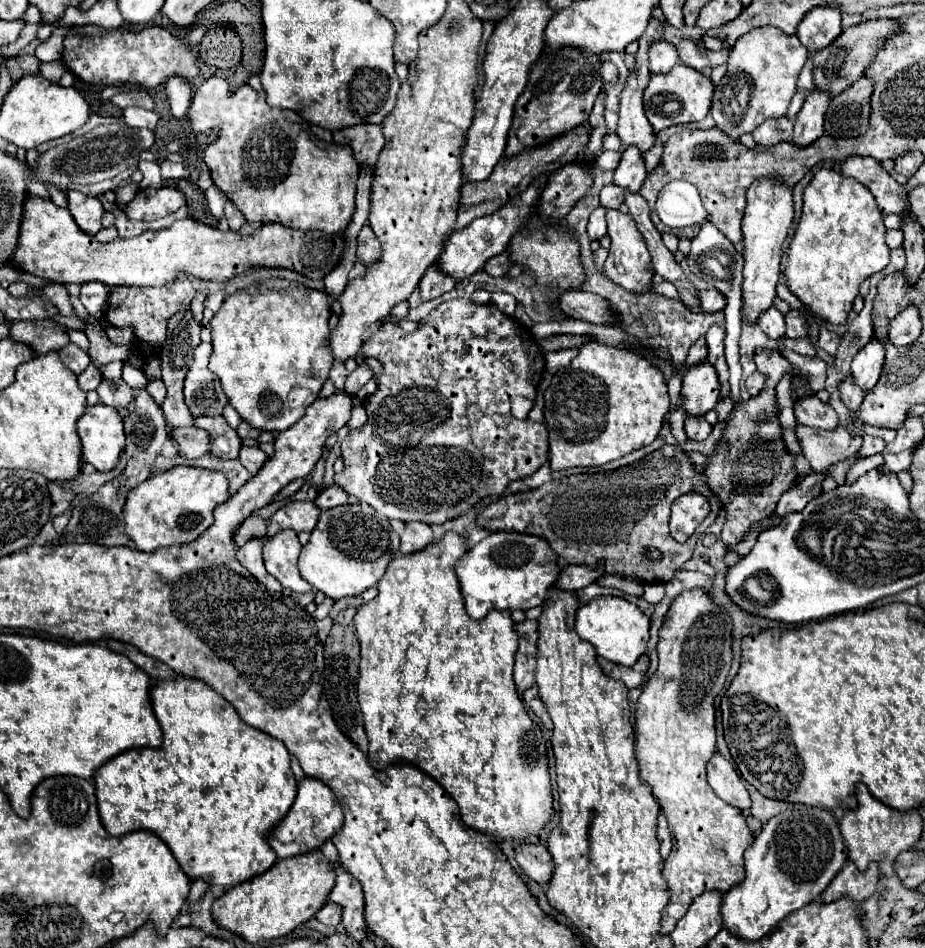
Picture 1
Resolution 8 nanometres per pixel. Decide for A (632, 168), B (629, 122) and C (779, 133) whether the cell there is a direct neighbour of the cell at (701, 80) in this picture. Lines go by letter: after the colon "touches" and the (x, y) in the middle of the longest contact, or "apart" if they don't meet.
A: apart
B: touches (643, 106)
C: apart

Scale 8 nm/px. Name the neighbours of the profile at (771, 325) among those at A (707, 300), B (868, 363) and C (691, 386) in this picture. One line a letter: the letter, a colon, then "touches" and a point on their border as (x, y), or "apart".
A: apart
B: apart
C: apart

